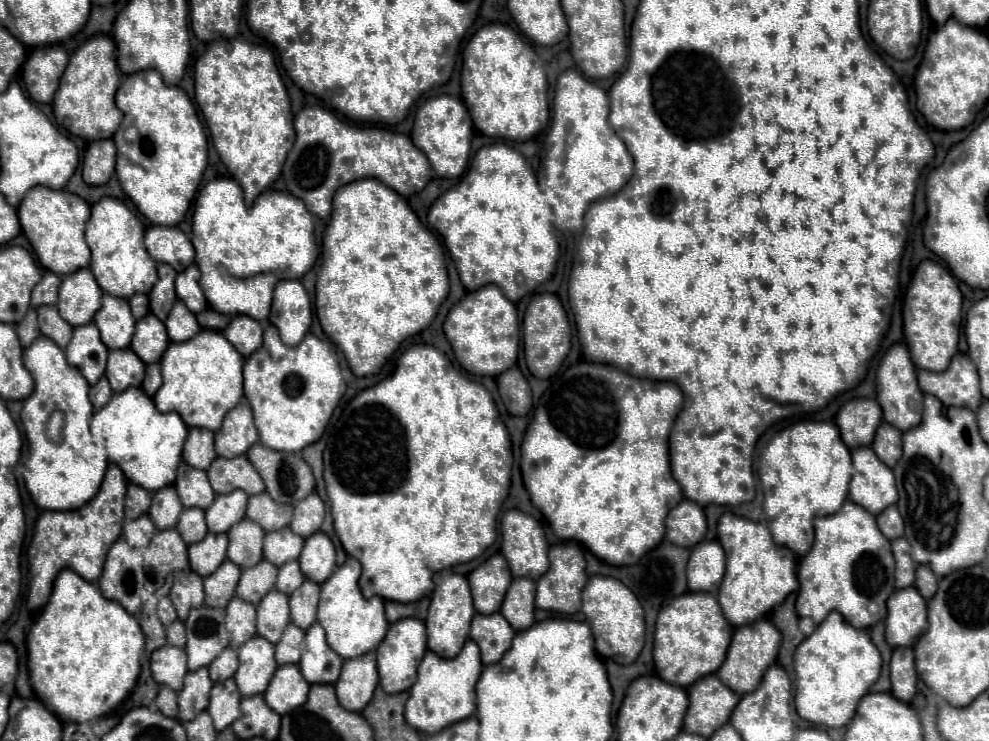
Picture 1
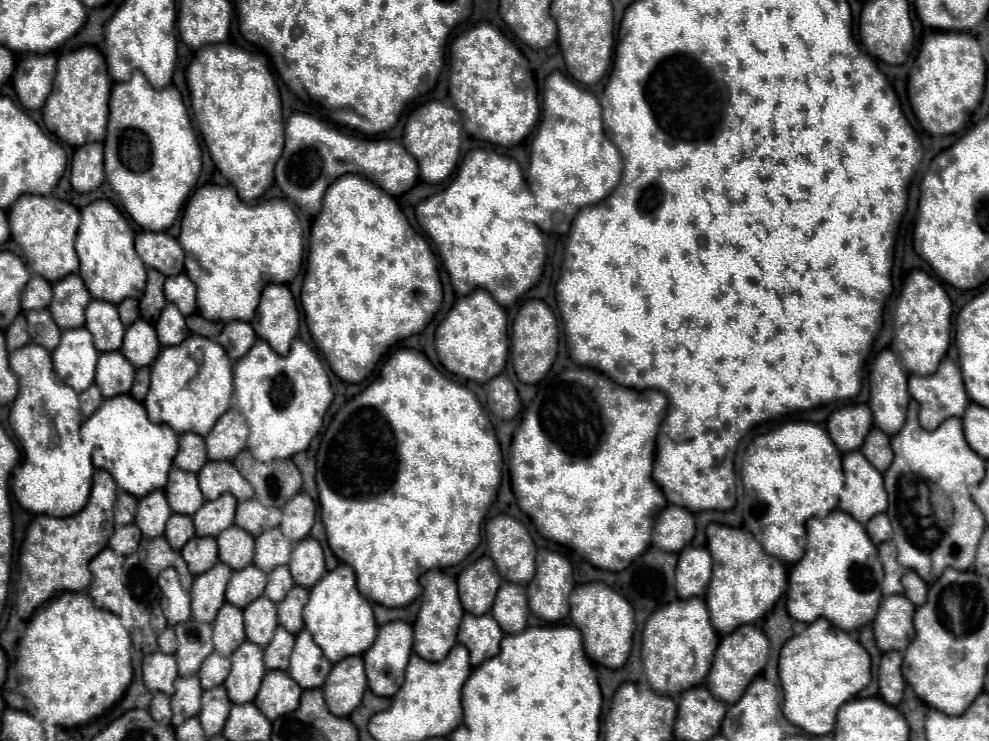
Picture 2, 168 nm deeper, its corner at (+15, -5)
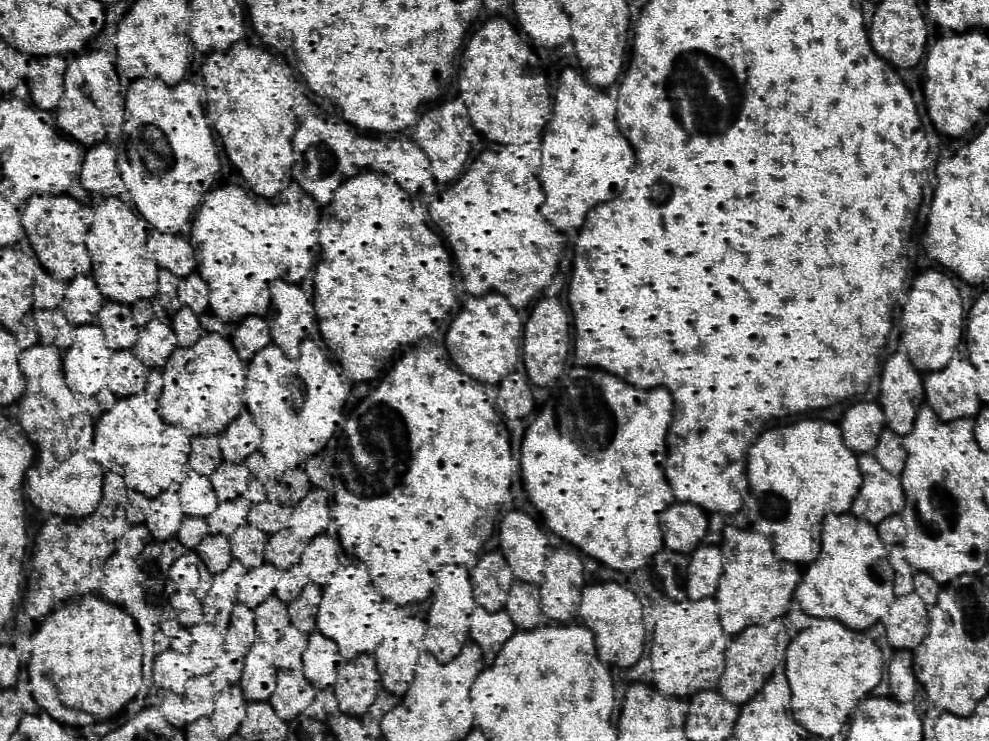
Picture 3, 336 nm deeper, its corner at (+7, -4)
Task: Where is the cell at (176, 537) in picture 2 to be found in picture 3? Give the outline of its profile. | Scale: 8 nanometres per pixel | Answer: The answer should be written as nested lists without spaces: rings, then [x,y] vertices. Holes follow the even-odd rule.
[[[186,516],[180,530],[178,530],[178,540],[186,546],[186,548],[194,548],[202,536],[208,534],[208,524],[204,518],[200,516]]]

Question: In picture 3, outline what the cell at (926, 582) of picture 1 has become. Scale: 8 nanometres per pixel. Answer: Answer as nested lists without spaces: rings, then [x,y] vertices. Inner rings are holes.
[[[916,572],[916,594],[924,600],[926,608],[934,608],[938,602],[938,584],[932,580],[930,574]]]

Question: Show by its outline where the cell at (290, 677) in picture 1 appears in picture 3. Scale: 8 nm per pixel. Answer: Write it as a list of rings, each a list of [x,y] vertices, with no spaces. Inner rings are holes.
[[[282,670],[277,674],[276,690],[270,694],[270,704],[280,718],[288,720],[302,712],[310,702],[310,682],[300,670]]]

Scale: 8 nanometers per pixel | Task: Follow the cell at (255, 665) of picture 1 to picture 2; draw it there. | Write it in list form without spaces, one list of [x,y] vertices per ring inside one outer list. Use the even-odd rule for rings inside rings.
[[[244,641],[230,657],[232,669],[224,681],[228,697],[232,703],[250,703],[260,689],[262,677],[266,673],[262,663],[262,647]]]

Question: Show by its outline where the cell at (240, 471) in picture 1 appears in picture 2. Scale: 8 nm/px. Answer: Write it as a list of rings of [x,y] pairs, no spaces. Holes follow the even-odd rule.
[[[208,461],[198,473],[198,483],[206,499],[218,499],[222,493],[232,493],[238,501],[254,497],[252,485],[230,461]]]

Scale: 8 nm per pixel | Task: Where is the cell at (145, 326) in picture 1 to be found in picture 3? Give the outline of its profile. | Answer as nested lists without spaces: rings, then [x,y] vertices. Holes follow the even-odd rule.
[[[152,320],[138,330],[138,340],[134,344],[134,354],[146,368],[160,368],[168,352],[176,346],[174,336],[166,324]]]

